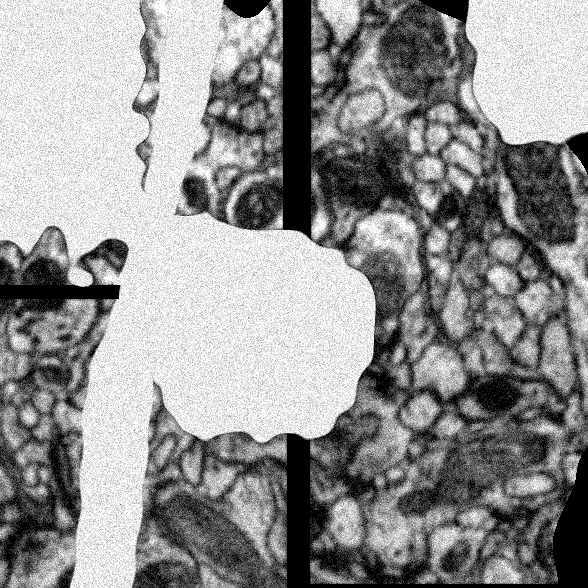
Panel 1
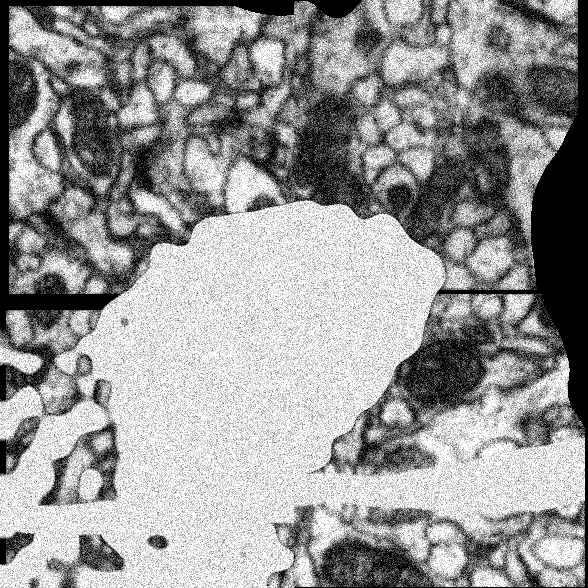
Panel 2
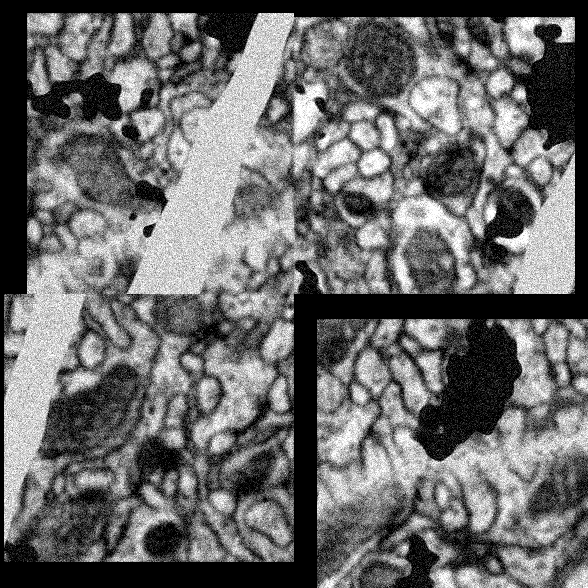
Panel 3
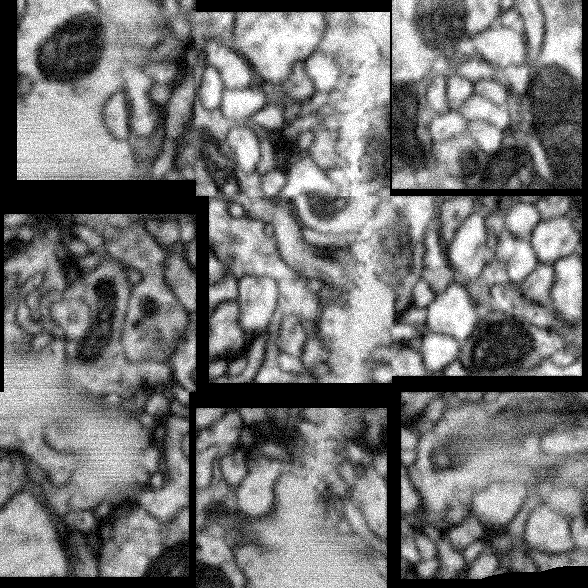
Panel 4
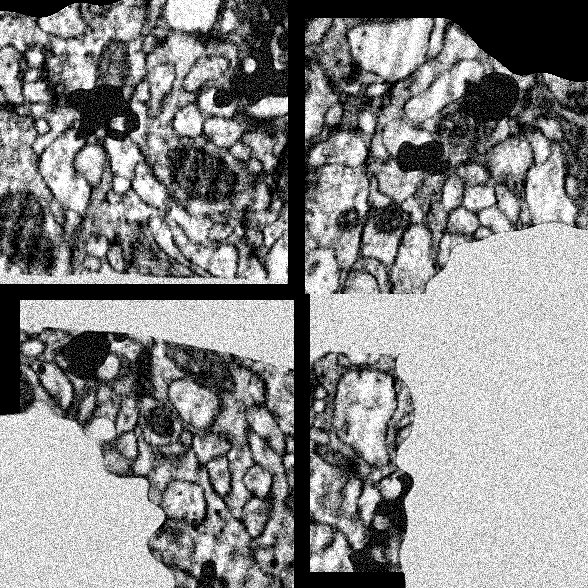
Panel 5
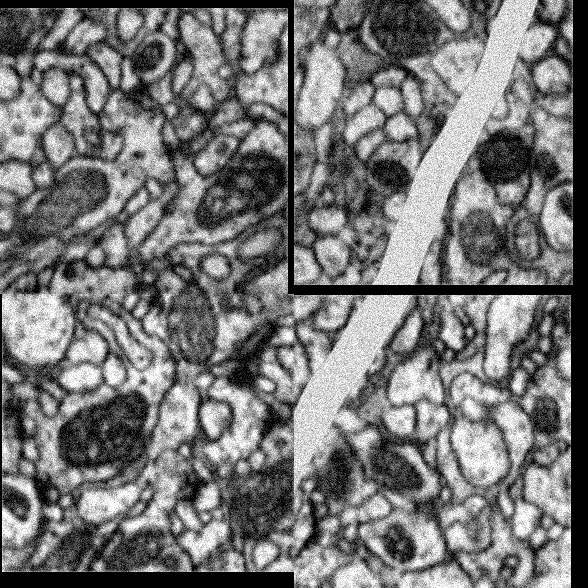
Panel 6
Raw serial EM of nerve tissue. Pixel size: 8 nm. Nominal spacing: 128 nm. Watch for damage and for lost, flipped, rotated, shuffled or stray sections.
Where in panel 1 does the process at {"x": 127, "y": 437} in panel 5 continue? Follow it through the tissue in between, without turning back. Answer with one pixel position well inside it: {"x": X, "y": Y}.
{"x": 29, "y": 415}

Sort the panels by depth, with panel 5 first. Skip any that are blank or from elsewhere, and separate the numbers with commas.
5, 6, 3, 1, 4, 2

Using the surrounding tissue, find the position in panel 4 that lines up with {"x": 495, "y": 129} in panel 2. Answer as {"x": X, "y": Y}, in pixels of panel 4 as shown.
{"x": 566, "y": 109}

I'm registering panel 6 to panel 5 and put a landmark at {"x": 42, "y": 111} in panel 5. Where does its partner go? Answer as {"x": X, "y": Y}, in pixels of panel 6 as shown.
{"x": 268, "y": 370}

